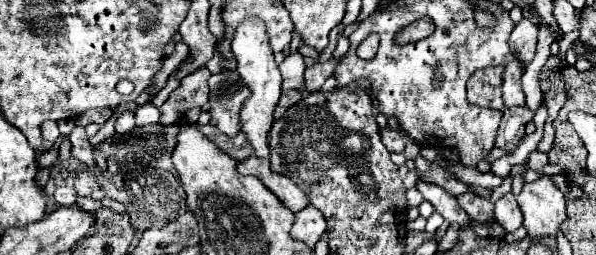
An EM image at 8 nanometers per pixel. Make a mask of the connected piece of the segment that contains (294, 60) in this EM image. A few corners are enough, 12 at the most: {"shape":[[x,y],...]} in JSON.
{"shape":[[303,56],[279,64],[283,90],[303,88]]}

